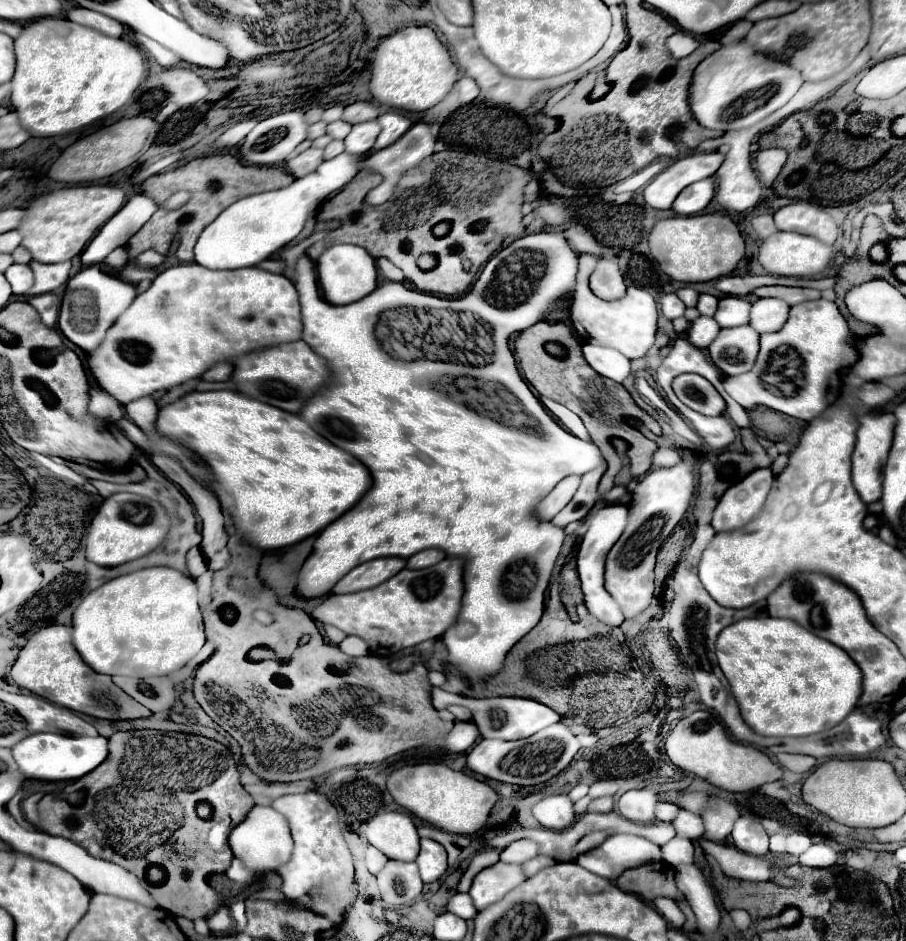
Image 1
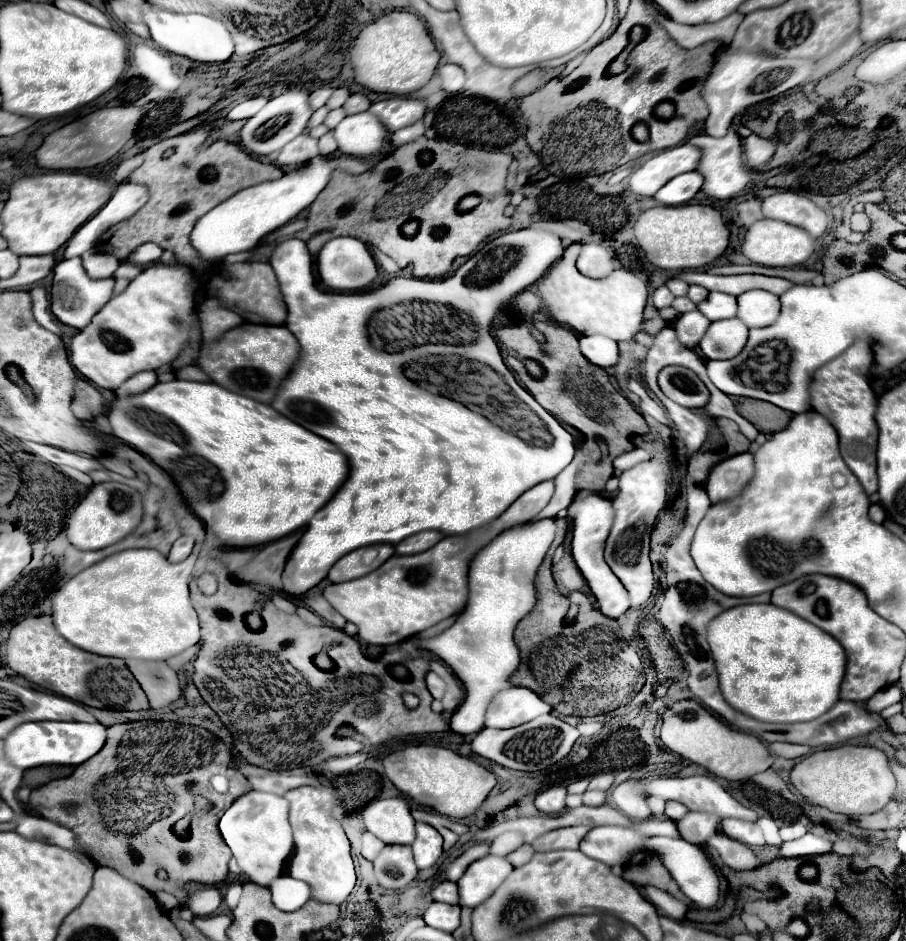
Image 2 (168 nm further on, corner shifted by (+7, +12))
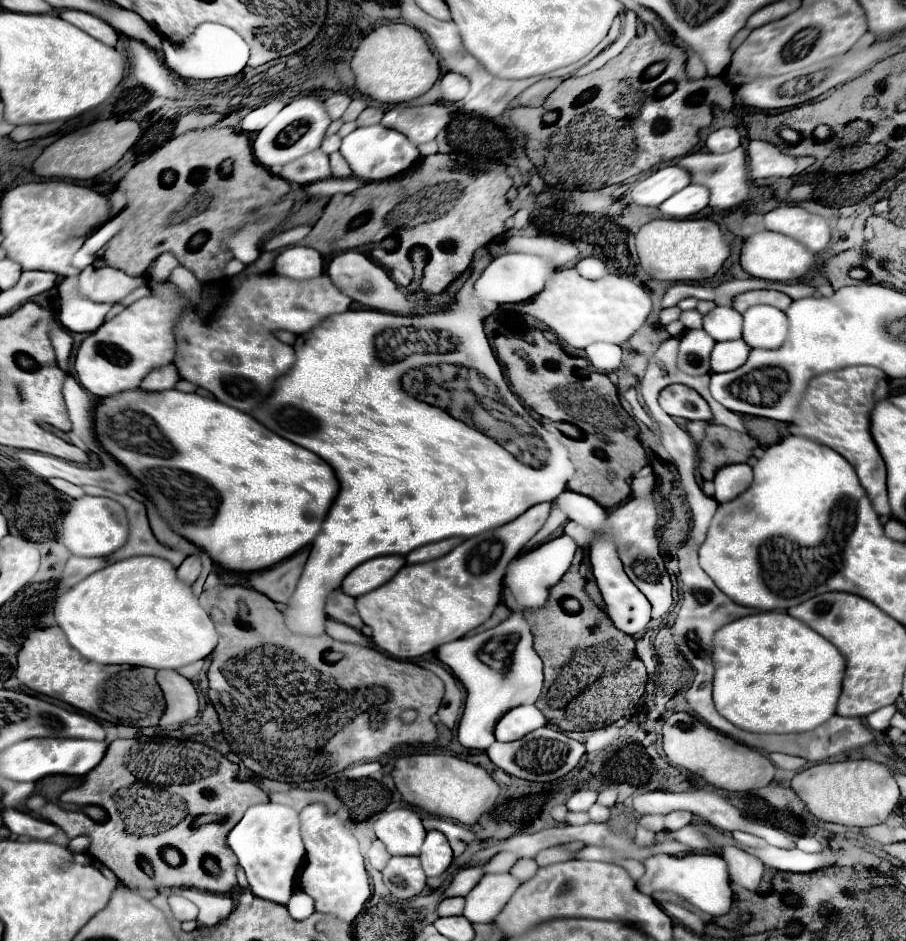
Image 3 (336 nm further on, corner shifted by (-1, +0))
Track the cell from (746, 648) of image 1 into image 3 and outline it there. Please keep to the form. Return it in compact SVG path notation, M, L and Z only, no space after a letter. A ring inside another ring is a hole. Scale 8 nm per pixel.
M788 613L736 619L714 637L714 703L722 717L752 733L804 733L836 715L846 661L840 651Z

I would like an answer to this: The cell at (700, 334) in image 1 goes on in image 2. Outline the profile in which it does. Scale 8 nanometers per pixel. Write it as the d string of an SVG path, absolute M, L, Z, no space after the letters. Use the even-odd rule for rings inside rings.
M696 309L696 311L690 311L690 313L684 313L684 315L680 315L680 317L674 321L676 335L678 335L680 343L682 343L686 349L696 349L696 345L698 345L700 339L704 337L708 325L710 325L710 321L708 321L698 309Z

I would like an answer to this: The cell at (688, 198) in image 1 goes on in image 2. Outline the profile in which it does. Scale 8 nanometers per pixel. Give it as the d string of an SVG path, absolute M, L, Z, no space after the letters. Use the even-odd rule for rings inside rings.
M696 171L690 173L682 173L678 177L674 177L672 181L668 181L668 185L664 185L654 199L660 201L662 205L684 205L688 203L702 187L702 177Z

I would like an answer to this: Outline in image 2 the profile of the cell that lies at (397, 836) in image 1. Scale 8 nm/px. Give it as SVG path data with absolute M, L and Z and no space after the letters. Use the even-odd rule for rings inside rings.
M404 797L386 799L386 815L384 815L384 799L372 799L364 811L364 825L370 833L382 839L388 845L412 845L414 833L414 817L410 815L410 805Z

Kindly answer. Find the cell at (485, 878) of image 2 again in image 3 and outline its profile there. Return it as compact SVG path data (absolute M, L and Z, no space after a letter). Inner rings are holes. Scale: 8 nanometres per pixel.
M510 873L484 875L466 895L464 917L470 923L492 923L496 913L500 913L500 909L504 909L504 905L510 901L518 885L520 881L516 881L516 877Z

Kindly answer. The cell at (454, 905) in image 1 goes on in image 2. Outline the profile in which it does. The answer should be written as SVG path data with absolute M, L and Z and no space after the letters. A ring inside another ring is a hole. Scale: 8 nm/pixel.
M442 881L434 887L432 891L432 899L434 901L442 901L442 903L450 903L456 905L458 903L458 885L452 881Z

